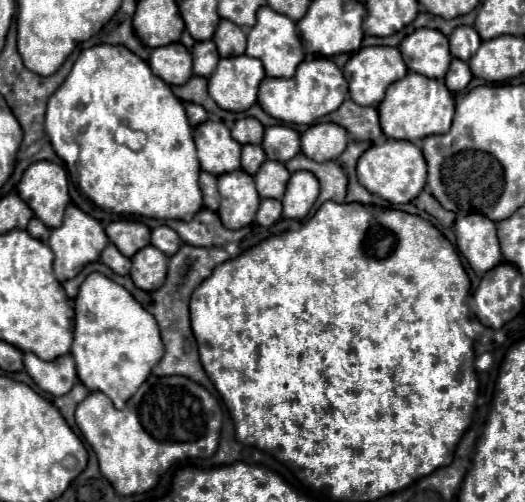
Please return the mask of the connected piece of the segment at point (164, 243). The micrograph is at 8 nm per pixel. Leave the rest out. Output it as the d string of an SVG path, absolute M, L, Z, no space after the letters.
M158 226L152 230L152 242L150 242L154 248L158 248L160 252L164 252L166 256L174 256L180 248L180 236L168 228L168 226Z

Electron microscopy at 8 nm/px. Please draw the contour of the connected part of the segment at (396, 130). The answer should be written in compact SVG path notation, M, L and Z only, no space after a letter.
M408 72L404 80L398 80L386 88L386 96L378 106L378 114L382 132L388 138L418 142L426 136L448 132L454 116L454 96L448 92L448 88L444 88L442 80L428 80L426 76Z

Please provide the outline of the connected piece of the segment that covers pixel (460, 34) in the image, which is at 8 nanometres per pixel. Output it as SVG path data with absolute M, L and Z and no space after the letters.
M458 26L450 36L450 52L454 58L468 62L476 48L480 48L480 36L472 26Z

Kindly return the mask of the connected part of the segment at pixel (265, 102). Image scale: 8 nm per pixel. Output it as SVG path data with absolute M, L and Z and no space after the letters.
M328 58L304 60L294 78L264 78L258 90L258 104L266 114L284 124L312 124L318 118L340 108L348 94L348 82L344 80L340 68Z

